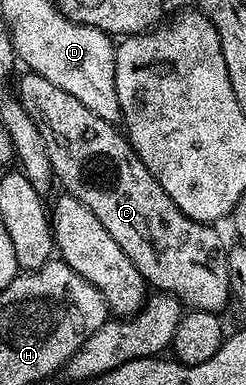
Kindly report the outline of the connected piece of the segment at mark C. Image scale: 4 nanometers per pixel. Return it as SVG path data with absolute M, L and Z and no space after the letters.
M27 71L25 75L18 80L16 97L40 130L54 171L54 179L59 185L62 183L61 191L84 202L84 206L88 206L88 210L92 210L92 214L100 218L104 230L108 230L108 234L116 238L116 246L120 246L120 250L128 254L128 258L134 263L136 270L140 270L151 289L169 292L171 296L182 301L187 309L221 313L222 307L230 304L230 275L224 244L222 248L218 241L219 229L196 222L182 213L176 202L172 202L172 198L164 194L164 186L160 186L160 182L152 178L148 166L140 162L129 140L115 125L99 118L97 114L92 114L92 110L88 110L84 102L72 98L68 90L52 86L48 78L40 78L40 74L32 71Z

